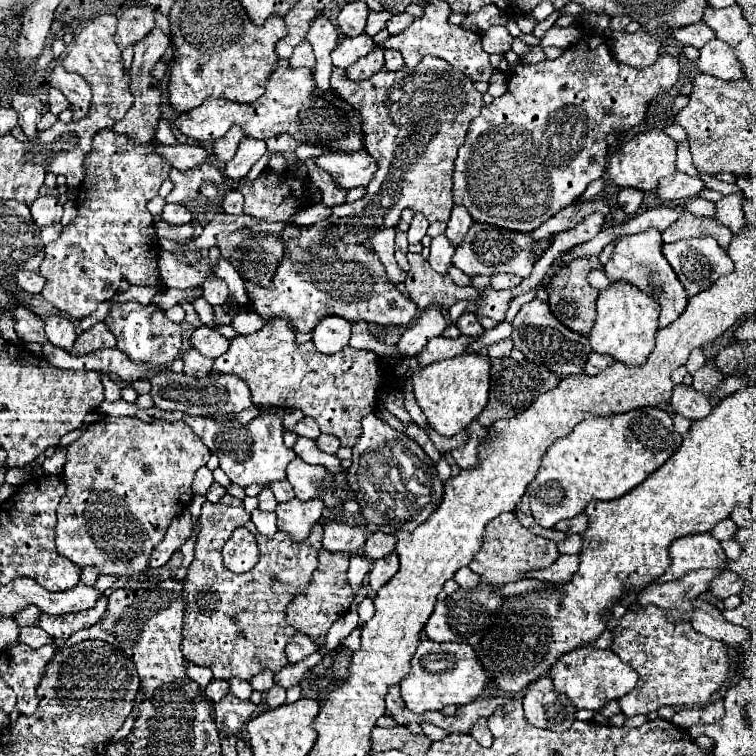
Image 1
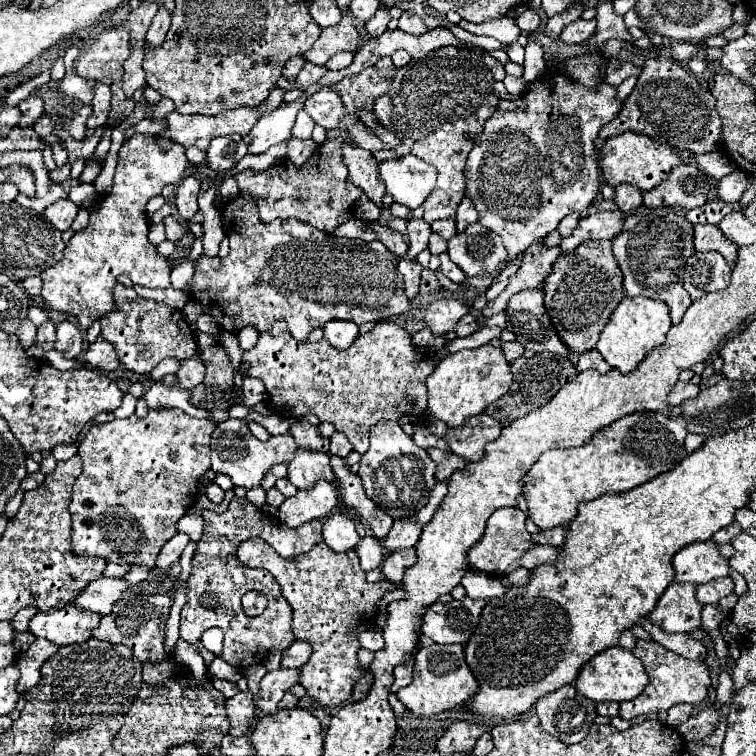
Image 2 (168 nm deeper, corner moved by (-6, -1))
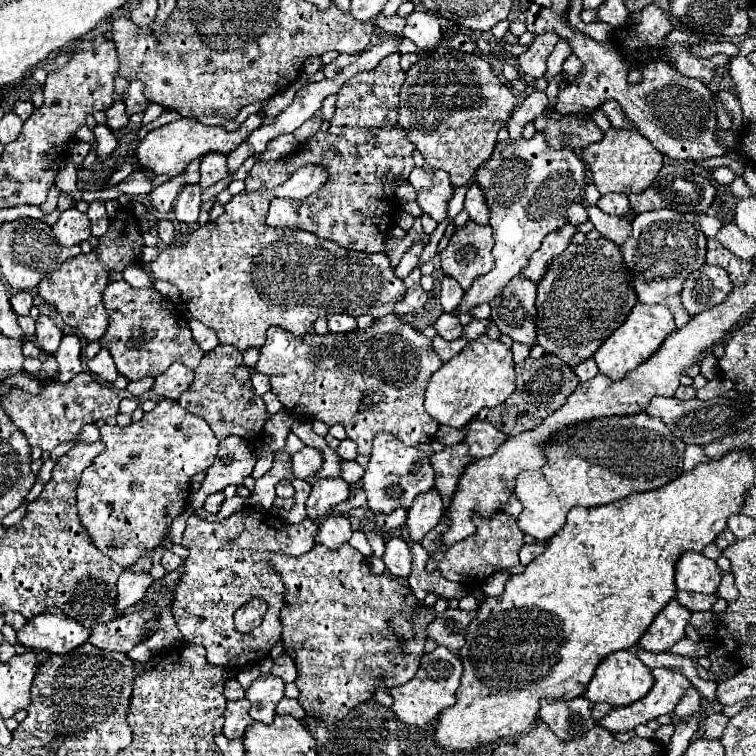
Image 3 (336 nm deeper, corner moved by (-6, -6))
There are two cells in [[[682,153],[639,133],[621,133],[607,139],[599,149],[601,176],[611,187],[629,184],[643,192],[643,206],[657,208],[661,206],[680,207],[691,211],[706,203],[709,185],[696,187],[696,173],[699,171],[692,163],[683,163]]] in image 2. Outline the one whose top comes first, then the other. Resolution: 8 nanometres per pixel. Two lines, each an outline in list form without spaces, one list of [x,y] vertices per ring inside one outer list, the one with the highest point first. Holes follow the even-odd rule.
[[[621,133],[607,139],[602,149],[599,149],[601,176],[611,187],[629,184],[635,185],[640,191],[651,191],[663,180],[668,179],[668,174],[674,167],[683,163],[682,153],[669,147],[665,143],[659,143],[646,135],[639,133]]]
[[[681,163],[672,169],[665,179],[651,191],[643,192],[643,206],[657,208],[661,206],[680,207],[691,211],[706,203],[709,185],[696,187],[696,173],[699,171],[692,163]]]

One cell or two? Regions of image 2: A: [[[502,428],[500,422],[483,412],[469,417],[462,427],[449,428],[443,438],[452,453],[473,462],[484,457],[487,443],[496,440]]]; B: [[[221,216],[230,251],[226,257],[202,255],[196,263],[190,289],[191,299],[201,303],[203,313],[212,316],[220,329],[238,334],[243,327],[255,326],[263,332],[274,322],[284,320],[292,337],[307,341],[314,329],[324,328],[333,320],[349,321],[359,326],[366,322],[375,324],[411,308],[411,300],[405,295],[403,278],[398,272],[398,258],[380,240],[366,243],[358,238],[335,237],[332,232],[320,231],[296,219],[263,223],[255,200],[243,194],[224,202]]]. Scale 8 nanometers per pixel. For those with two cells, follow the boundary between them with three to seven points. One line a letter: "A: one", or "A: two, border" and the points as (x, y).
A: one
B: one

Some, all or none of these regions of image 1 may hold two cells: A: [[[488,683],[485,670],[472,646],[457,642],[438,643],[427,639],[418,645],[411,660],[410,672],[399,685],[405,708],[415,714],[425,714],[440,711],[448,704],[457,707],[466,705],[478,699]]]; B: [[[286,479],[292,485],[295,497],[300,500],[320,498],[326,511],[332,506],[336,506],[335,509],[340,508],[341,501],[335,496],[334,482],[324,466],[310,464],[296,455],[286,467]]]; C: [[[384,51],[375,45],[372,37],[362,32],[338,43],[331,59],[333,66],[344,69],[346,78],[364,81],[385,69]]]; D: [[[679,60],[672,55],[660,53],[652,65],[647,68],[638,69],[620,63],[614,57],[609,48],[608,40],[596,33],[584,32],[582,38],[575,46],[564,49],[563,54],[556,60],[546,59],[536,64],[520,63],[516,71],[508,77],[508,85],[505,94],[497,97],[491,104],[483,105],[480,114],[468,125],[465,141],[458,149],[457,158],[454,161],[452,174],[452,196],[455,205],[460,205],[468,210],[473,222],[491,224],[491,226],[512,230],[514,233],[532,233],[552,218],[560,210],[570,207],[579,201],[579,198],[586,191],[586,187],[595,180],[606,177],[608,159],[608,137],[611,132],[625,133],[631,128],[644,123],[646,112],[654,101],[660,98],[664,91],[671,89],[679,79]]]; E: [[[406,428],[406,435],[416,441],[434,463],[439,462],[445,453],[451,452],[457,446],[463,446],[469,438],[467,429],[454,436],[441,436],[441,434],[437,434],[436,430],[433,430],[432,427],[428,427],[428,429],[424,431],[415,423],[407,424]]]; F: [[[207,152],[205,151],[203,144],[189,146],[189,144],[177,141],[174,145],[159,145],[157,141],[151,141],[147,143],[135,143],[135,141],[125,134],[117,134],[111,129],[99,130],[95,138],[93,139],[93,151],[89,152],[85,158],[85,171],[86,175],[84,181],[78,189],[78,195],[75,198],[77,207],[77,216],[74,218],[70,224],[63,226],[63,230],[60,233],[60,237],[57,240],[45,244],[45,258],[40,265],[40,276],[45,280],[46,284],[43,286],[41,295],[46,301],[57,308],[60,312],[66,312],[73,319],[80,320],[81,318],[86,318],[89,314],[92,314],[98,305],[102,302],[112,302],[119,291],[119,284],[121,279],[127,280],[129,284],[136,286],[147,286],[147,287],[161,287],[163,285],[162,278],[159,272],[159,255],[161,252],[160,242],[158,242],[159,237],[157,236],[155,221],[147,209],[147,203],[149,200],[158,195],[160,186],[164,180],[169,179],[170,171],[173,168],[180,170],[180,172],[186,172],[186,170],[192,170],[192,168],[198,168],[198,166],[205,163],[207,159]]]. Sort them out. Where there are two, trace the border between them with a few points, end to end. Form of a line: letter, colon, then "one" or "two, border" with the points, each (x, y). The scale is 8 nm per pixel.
A: one
B: one
C: two, border (376, 46), (360, 57), (344, 69)
D: one
E: two, border (426, 431), (431, 443), (443, 454)
F: two, border (158, 144), (156, 151), (173, 167)

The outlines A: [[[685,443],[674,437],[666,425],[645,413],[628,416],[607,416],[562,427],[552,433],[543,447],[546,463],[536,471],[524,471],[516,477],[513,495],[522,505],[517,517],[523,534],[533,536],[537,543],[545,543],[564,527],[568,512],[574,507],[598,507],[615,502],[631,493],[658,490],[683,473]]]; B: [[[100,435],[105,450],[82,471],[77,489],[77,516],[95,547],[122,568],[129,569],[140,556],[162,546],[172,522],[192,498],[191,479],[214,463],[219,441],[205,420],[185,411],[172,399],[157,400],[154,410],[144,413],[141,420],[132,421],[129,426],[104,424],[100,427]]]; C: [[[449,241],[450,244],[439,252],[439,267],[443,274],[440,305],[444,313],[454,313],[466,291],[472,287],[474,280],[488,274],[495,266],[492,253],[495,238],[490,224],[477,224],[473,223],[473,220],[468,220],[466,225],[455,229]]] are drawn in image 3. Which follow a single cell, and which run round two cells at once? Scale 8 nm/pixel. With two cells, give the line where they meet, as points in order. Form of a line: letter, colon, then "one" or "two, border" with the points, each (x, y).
A: one
B: one
C: two, border (443, 277), (451, 277), (465, 292)

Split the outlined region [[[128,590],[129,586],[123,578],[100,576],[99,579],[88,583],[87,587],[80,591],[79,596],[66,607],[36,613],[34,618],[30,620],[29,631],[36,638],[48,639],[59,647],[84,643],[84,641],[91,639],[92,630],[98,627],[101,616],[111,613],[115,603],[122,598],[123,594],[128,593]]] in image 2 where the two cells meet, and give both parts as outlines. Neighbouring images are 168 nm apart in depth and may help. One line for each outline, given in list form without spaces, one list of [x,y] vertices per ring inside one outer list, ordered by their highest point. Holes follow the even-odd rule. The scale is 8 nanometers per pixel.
[[[100,576],[99,579],[88,583],[71,604],[73,607],[104,616],[111,613],[115,603],[123,594],[128,593],[128,590],[129,586],[123,578]]]
[[[69,604],[61,609],[36,613],[30,620],[29,631],[36,638],[48,639],[63,647],[91,639],[92,630],[98,627],[100,619],[101,616],[93,611],[82,610]]]

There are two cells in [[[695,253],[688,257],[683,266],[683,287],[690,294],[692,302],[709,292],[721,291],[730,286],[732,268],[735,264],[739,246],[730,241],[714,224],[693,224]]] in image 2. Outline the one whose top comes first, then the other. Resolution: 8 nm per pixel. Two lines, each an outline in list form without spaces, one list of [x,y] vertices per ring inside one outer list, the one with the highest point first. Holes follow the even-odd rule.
[[[696,223],[693,224],[693,230],[695,251],[716,251],[724,257],[725,261],[734,266],[739,246],[730,241],[717,225]]]
[[[695,251],[683,266],[683,287],[692,302],[697,301],[704,294],[728,288],[732,268],[716,251]]]

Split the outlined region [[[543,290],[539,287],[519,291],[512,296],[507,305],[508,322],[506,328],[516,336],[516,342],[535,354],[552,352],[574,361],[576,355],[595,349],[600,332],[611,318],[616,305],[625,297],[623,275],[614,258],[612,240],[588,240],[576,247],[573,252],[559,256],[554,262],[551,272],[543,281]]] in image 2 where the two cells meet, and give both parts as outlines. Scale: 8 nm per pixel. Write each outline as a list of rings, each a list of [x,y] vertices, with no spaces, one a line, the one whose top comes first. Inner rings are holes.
[[[588,240],[576,247],[573,252],[559,256],[554,262],[551,272],[543,281],[544,306],[549,319],[555,327],[557,335],[574,351],[575,355],[595,349],[599,341],[600,332],[611,318],[611,313],[616,305],[625,297],[626,290],[623,286],[623,275],[614,258],[612,240]]]
[[[539,287],[536,289],[528,289],[519,291],[512,296],[506,308],[508,314],[508,322],[506,328],[516,336],[516,342],[525,349],[534,351],[535,354],[552,352],[554,355],[564,356],[564,359],[574,361],[576,355],[574,351],[562,341],[560,335],[557,335],[553,323],[549,319],[546,306],[544,306],[543,290]]]

